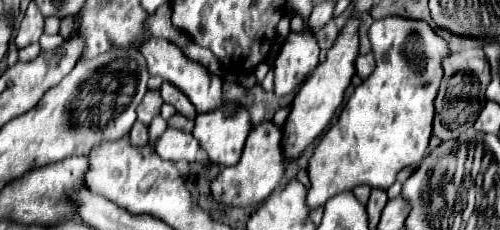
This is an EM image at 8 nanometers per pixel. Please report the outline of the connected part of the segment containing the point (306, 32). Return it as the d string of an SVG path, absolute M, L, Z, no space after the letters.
M309 24L301 32L289 32L275 60L275 94L285 96L299 86L299 80L319 64L319 44Z

